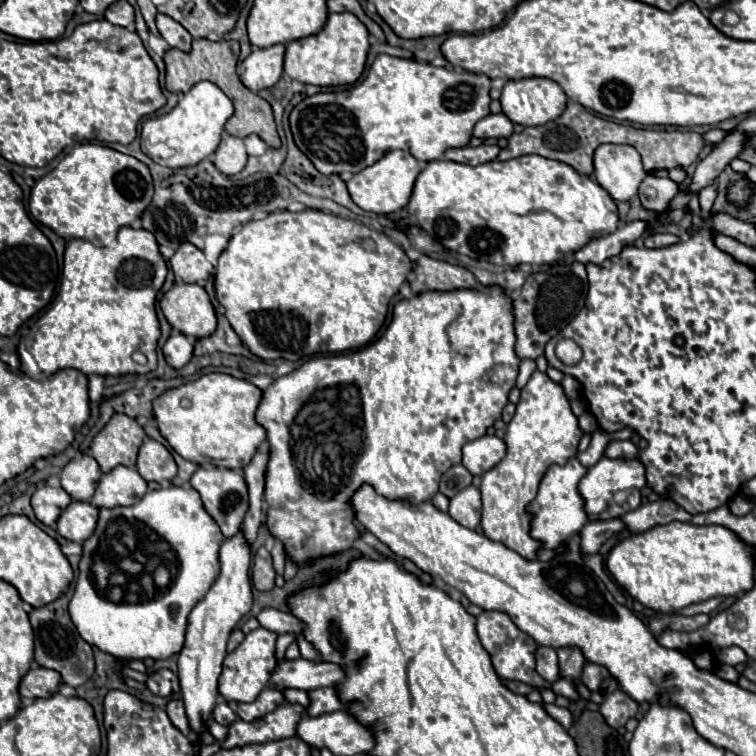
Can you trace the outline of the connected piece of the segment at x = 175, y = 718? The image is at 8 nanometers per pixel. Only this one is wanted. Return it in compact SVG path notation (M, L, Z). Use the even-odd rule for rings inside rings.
M170 700L168 706L166 706L166 712L168 712L168 718L172 720L172 724L182 732L182 734L190 734L188 730L188 720L186 720L186 712L184 712L184 704L182 700Z

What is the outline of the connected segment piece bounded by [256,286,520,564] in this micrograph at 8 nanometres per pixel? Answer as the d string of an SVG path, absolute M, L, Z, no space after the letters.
M492 286L492 288L452 290L452 292L422 292L422 294L414 296L414 298L410 298L410 300L400 300L400 302L394 306L392 322L388 324L388 328L384 330L384 334L382 334L376 342L366 344L364 348L360 348L360 350L356 350L356 352L344 352L344 354L338 354L338 356L336 356L336 354L316 356L316 358L312 358L312 360L304 362L304 364L302 364L294 374L288 374L288 376L280 376L280 378L276 378L276 380L274 380L274 382L264 390L264 396L262 396L260 406L258 406L258 410L256 410L256 422L266 430L268 444L270 444L270 460L268 460L268 466L266 466L266 486L264 486L264 500L266 500L266 504L268 504L268 508L266 508L266 528L270 530L270 534L272 534L276 540L280 540L280 542L284 544L284 550L286 550L288 558L290 558L292 562L296 562L296 564L304 564L304 562L318 560L318 558L322 558L322 556L336 556L336 554L340 554L340 552L344 552L344 550L352 548L352 542L360 538L360 528L354 524L354 518L356 518L356 516L354 516L354 510L350 508L350 500L352 500L354 492L356 492L362 484L370 484L370 486L372 486L380 496L390 498L390 500L406 500L406 502L412 502L412 504L420 504L420 502L428 502L428 500L432 500L432 496L438 492L438 482L440 482L442 474L444 474L450 466L460 464L460 460L462 460L462 446L466 444L464 440L468 440L468 442L470 442L470 440L476 440L476 438L484 436L484 434L486 434L486 430L488 430L488 428L490 428L490 426L500 418L502 408L508 404L508 392L516 386L518 364L520 364L520 360L518 360L518 356L516 356L516 352L514 352L514 314L510 312L510 296L508 296L502 288Z

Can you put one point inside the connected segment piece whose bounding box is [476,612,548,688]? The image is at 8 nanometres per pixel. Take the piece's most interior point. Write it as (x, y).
(512, 652)

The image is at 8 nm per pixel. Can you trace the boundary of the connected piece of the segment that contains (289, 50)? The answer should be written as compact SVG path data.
M350 12L330 14L322 32L286 44L284 72L302 84L348 86L362 76L368 48L368 30L356 16L350 16Z

